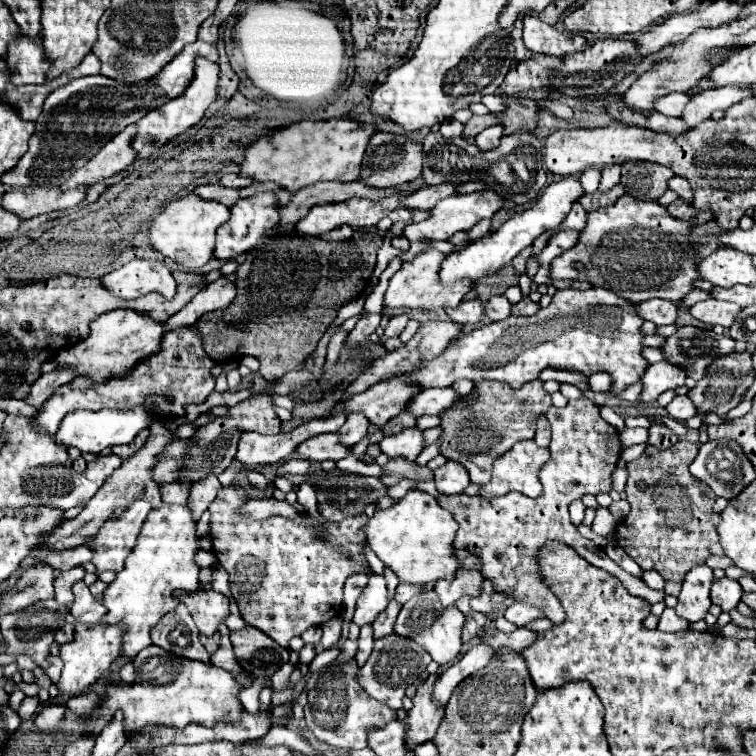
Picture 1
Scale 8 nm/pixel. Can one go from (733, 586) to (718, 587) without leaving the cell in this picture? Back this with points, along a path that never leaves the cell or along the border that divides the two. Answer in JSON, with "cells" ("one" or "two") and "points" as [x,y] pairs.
{"cells":"one","points":[[725,595]]}

